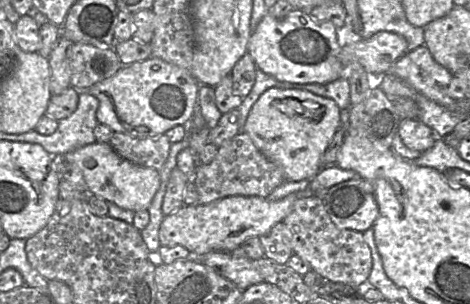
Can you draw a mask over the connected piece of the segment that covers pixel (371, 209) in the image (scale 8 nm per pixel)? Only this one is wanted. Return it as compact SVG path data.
M353 178L336 184L321 194L323 204L339 228L364 232L372 228L379 215L370 182Z

